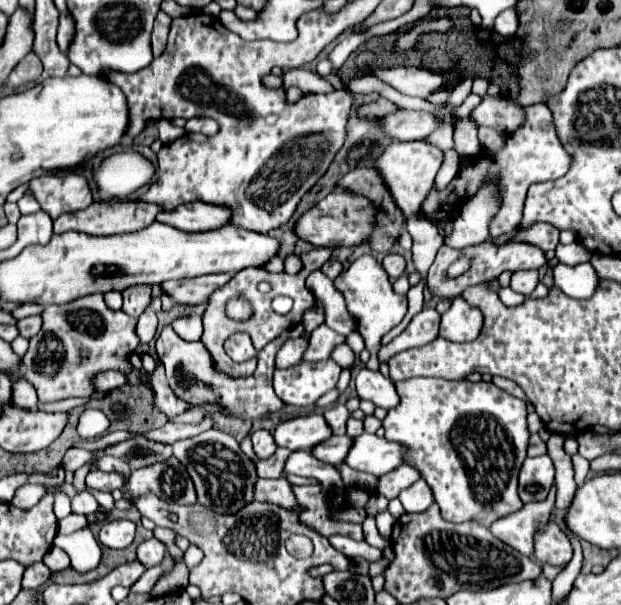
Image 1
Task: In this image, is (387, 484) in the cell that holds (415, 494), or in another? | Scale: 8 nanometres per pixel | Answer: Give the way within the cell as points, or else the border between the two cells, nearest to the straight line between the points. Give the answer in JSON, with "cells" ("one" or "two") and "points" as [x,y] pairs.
{"cells":"two","points":[[398,498],[399,494],[404,489],[407,489],[408,487],[410,487],[410,485],[413,485],[416,481],[418,481],[418,479],[421,478]]}

